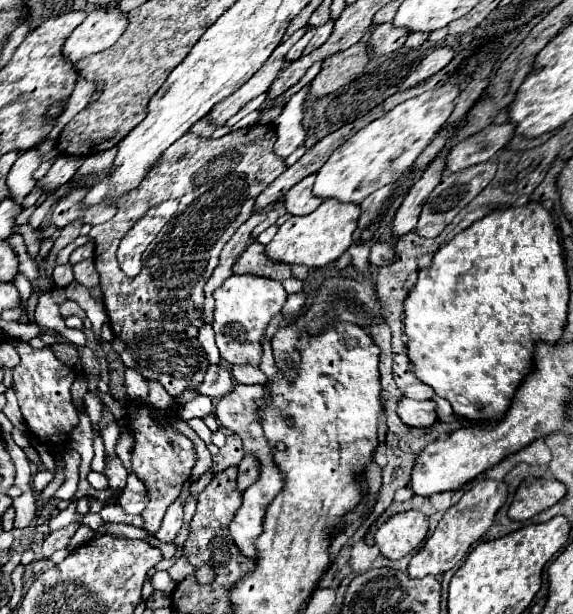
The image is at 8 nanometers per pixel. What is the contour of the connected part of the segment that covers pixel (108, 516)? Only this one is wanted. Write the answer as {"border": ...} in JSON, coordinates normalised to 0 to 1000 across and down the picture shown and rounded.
{"border":[[[202,819],[182,822],[175,831],[173,839],[180,849],[190,852],[215,852],[237,858],[246,858],[250,852],[250,844],[246,839],[229,840],[225,837],[218,837],[211,824]]]}

